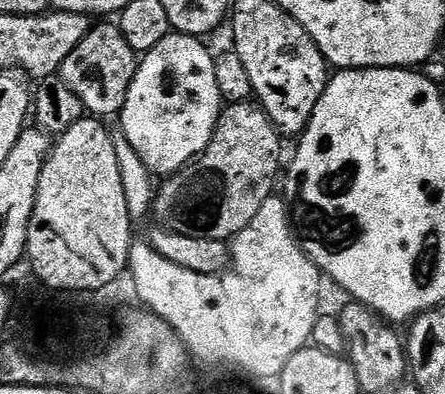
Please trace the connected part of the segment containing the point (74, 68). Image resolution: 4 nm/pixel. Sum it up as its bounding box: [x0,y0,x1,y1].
[57,22,139,117]

